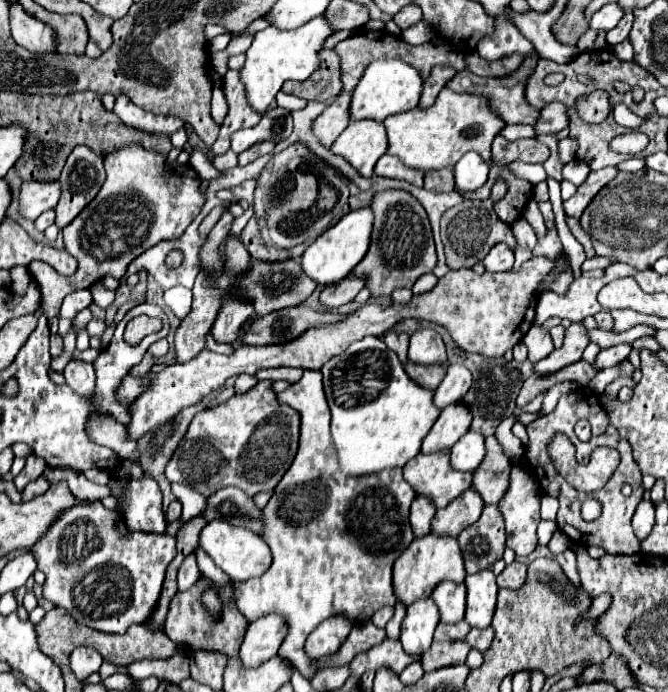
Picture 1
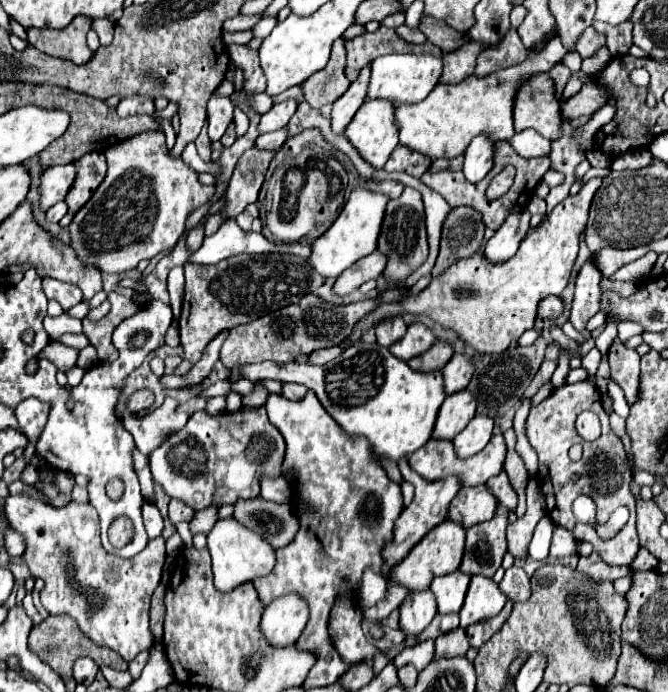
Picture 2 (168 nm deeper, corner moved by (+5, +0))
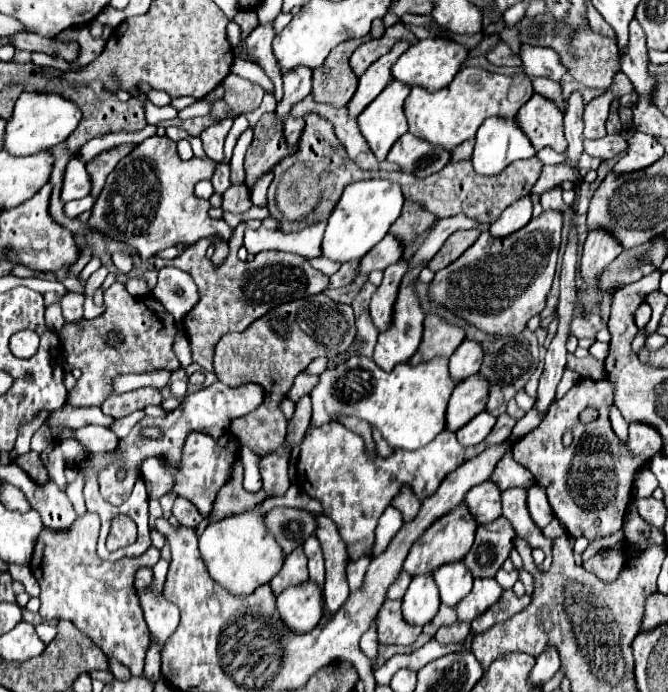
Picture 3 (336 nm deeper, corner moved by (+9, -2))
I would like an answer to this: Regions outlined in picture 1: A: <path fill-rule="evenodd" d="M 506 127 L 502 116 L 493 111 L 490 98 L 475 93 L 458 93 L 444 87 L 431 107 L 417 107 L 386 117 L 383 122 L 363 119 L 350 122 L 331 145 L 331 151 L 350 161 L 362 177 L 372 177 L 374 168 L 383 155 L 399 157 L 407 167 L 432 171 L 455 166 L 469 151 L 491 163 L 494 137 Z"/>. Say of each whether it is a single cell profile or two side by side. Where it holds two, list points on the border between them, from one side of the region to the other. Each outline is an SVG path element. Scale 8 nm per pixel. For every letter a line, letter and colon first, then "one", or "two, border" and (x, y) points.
A: two, border (383, 122), (388, 141), (387, 153)

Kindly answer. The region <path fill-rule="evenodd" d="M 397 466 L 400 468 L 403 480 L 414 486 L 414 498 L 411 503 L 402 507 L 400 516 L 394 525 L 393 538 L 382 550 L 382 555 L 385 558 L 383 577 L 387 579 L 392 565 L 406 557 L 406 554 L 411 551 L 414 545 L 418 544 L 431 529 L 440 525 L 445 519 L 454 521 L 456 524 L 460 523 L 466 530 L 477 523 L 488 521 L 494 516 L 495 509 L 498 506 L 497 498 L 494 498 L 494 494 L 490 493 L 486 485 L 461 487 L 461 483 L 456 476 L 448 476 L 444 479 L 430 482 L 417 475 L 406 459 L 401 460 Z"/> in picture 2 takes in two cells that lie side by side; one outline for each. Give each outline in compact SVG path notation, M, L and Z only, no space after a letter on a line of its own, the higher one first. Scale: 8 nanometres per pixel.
M406 459L401 460L397 466L400 468L403 480L408 481L414 486L414 498L411 503L402 507L400 516L394 525L393 538L391 538L382 550L382 555L385 558L383 577L387 579L389 578L389 571L392 565L395 565L395 563L398 563L403 557L406 557L406 554L411 551L412 547L418 544L431 529L434 529L434 527L440 525L442 521L447 519L449 505L455 495L458 494L458 490L461 489L461 483L456 476L448 476L444 479L430 482L420 477L420 475L417 475Z
M486 485L461 487L449 505L447 519L460 523L466 530L477 523L488 521L494 516L497 506L497 498Z

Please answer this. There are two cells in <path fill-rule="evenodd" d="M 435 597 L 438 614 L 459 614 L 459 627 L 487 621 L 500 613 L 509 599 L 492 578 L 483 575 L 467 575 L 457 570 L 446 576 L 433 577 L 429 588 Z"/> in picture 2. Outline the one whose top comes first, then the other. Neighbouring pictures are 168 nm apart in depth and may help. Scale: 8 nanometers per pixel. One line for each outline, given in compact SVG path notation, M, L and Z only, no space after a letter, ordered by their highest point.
M459 570L446 576L433 577L429 590L435 597L438 614L459 614L470 578L470 575Z
M471 575L465 601L459 612L459 627L487 621L500 613L509 599L492 578Z

